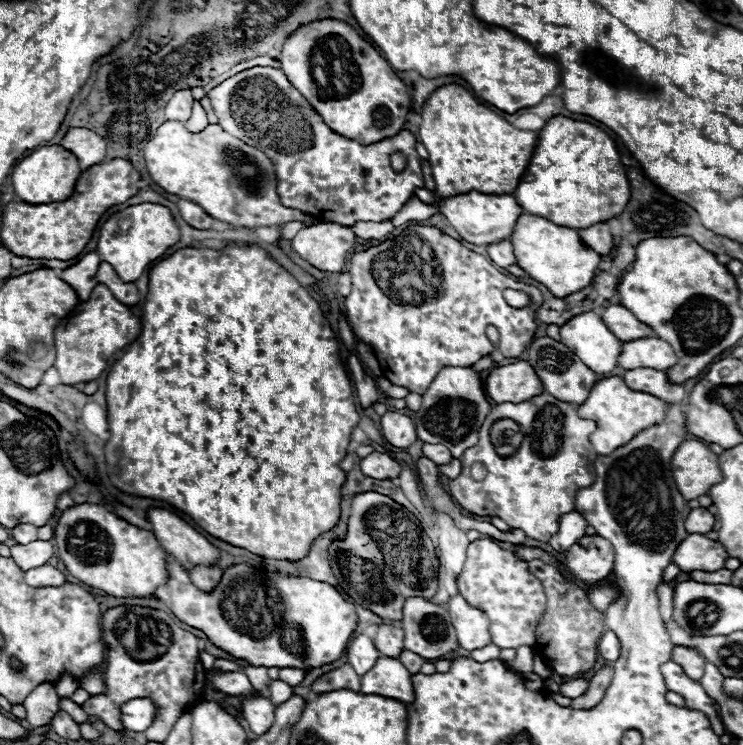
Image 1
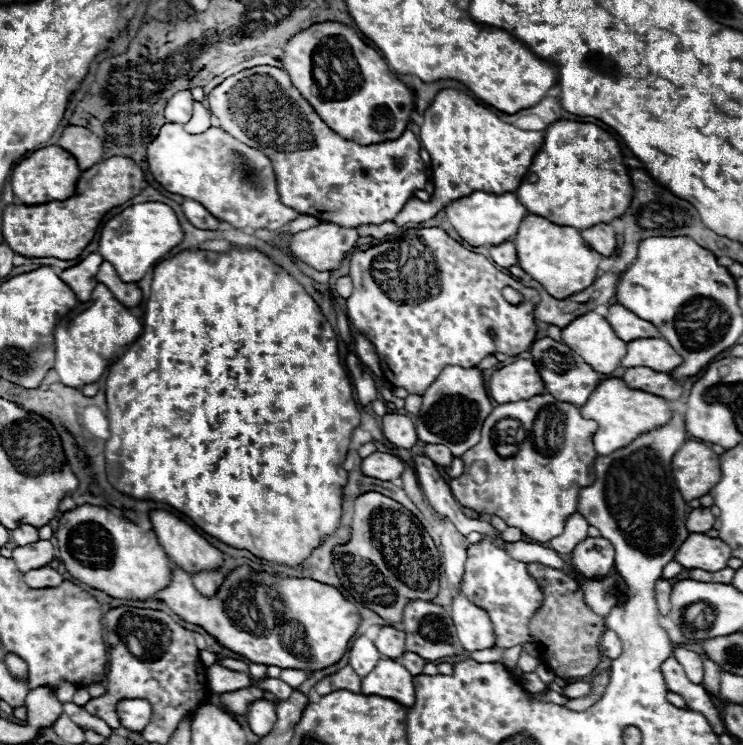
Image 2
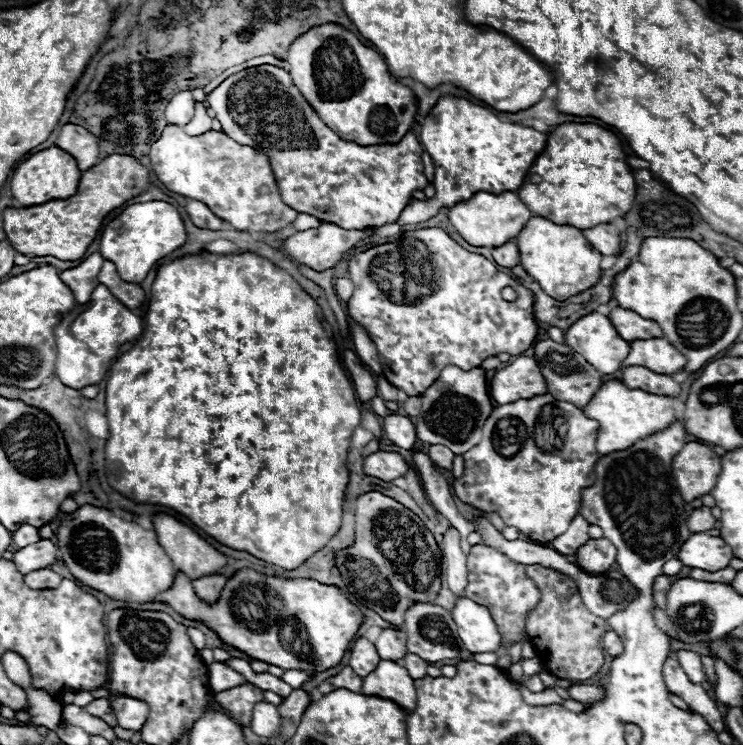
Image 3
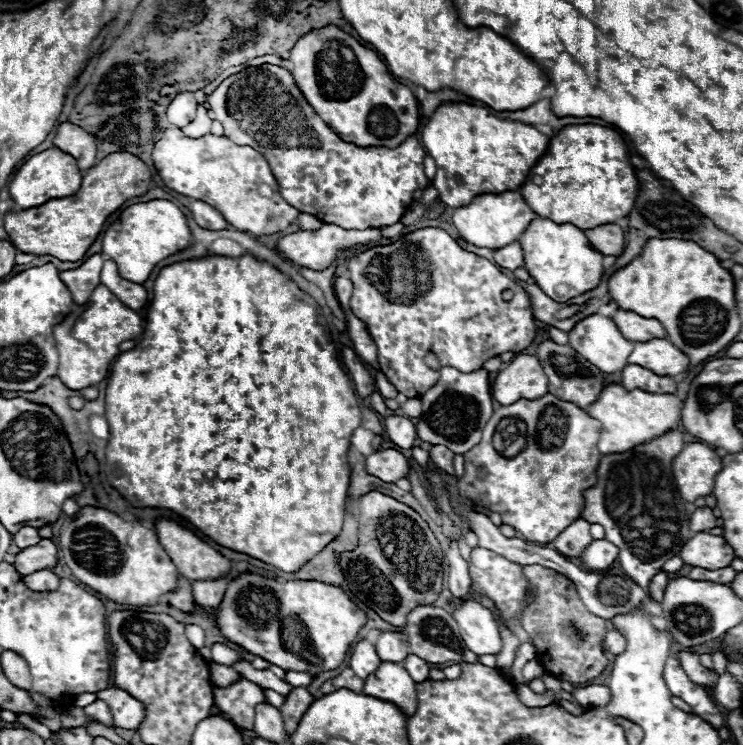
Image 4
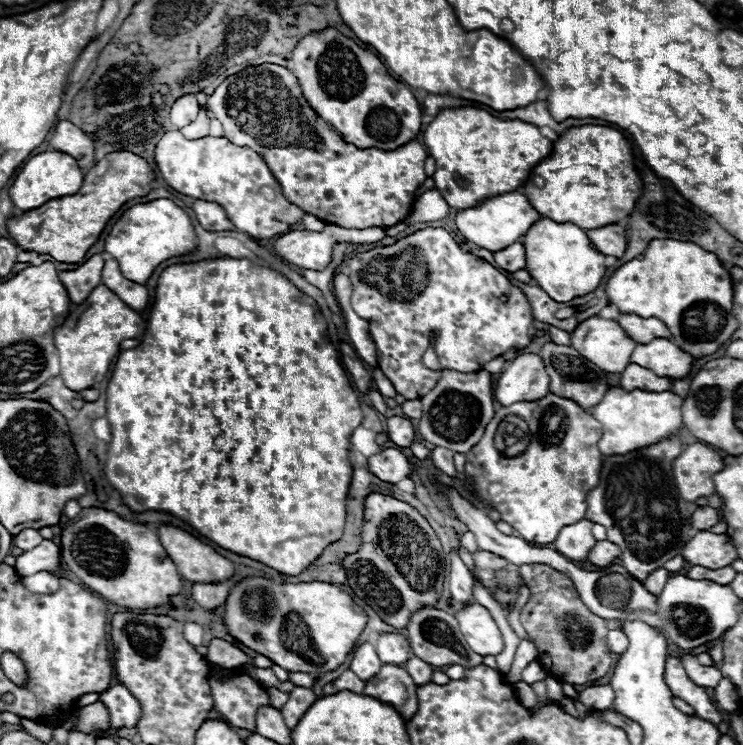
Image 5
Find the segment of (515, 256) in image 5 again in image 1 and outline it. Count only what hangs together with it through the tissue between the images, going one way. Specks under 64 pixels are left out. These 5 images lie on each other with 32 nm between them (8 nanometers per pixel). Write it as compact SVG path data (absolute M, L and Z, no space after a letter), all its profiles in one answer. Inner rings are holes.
M500 240L500 242L490 244L490 246L488 246L488 256L490 256L490 260L492 260L496 266L502 266L502 268L506 268L506 266L510 266L510 264L516 264L510 240Z

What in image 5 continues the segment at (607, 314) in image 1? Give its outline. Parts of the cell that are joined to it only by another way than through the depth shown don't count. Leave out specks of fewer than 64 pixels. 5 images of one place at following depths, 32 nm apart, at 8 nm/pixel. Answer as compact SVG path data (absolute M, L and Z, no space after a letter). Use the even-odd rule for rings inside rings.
M620 314L616 322L626 332L628 338L640 344L646 344L648 340L654 340L654 338L670 338L668 328L658 318L640 318L636 314Z

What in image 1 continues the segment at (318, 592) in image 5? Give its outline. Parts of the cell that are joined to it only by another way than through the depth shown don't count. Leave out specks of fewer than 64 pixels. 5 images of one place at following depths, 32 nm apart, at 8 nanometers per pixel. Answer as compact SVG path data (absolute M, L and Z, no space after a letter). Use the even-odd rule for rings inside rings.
M166 554L166 570L168 570L168 580L164 586L156 588L154 596L160 598L176 614L178 620L182 620L192 628L202 630L216 648L224 650L236 660L248 662L250 666L264 666L264 668L290 666L290 668L310 670L334 662L344 654L348 640L358 622L354 606L348 604L334 586L312 578L282 576L278 572L258 570L248 564L234 564L224 570L222 580L212 592L202 592L192 584L186 568L170 554Z

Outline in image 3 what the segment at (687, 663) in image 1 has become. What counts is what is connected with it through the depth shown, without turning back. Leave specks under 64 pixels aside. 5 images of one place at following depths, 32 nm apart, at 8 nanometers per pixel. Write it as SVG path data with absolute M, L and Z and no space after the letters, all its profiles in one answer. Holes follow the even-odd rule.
M676 650L676 660L680 662L686 676L694 684L704 684L706 682L706 674L704 674L704 668L702 668L702 662L700 662L700 654L690 652L690 650Z

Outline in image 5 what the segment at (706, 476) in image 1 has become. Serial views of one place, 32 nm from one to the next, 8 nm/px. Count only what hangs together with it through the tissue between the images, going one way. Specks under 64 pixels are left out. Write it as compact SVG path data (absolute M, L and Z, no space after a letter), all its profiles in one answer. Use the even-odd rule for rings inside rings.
M688 444L672 462L672 474L680 496L688 502L714 494L712 476L724 468L722 456L706 444Z

